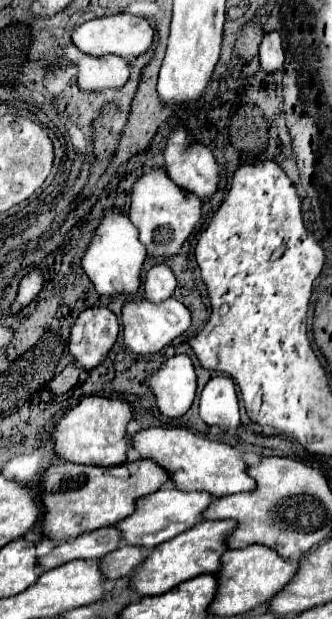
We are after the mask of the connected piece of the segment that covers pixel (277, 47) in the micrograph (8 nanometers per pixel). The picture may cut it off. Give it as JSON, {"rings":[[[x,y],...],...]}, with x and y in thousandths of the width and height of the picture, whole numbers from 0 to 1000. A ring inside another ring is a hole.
{"rings":[[[834,52],[798,55],[798,61],[780,74],[780,97],[786,97],[786,110],[798,116],[846,113],[846,107],[858,100],[858,87],[852,87],[852,74],[846,74],[846,58]]]}

